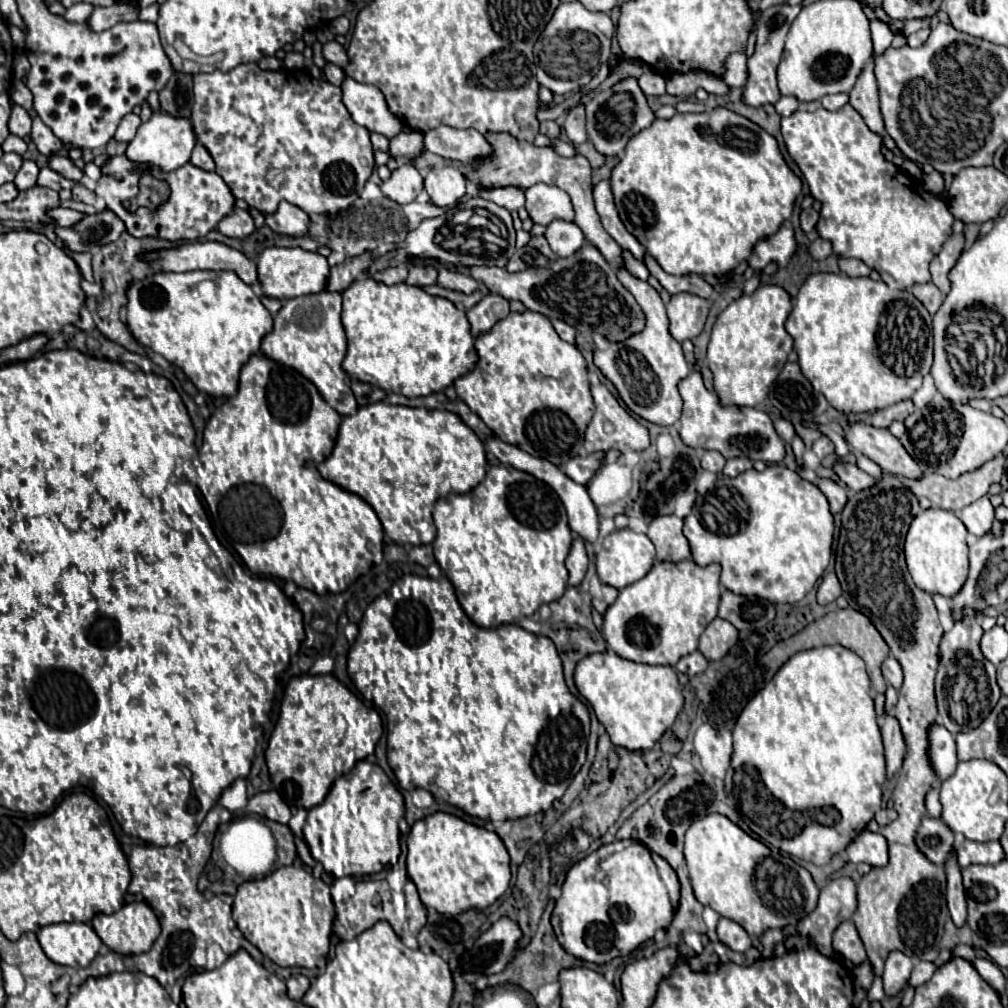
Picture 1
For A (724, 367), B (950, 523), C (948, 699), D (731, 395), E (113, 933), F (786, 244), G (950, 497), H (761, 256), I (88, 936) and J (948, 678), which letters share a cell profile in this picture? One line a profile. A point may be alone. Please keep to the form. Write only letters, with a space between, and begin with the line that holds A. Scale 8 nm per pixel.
A D
B
C J
E
F H
G
I

